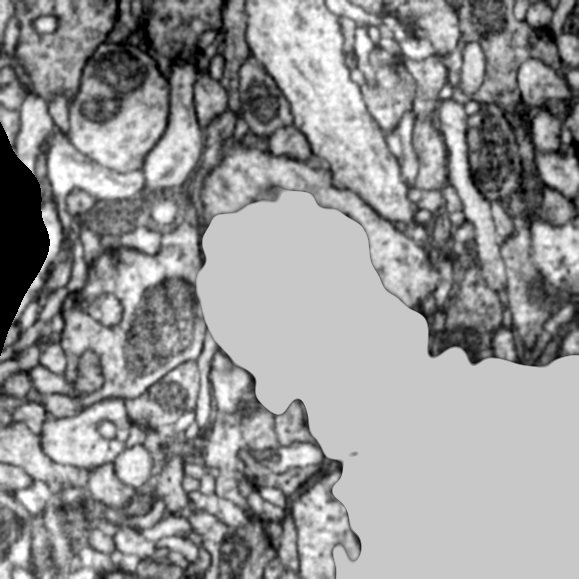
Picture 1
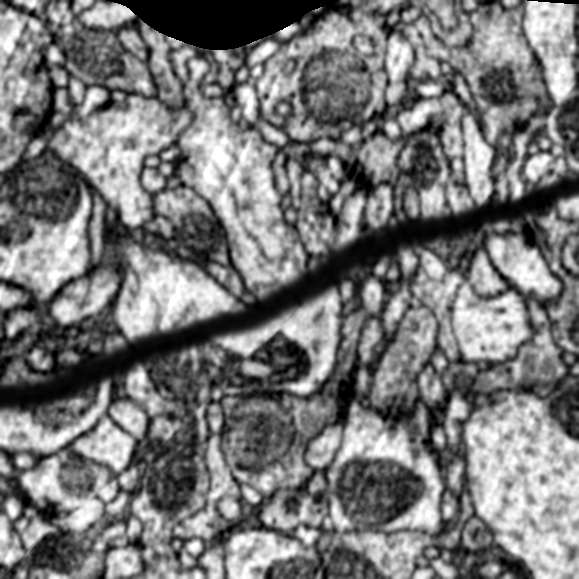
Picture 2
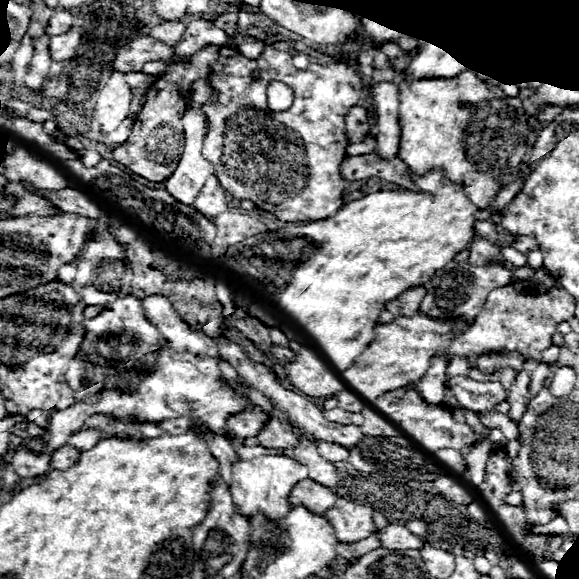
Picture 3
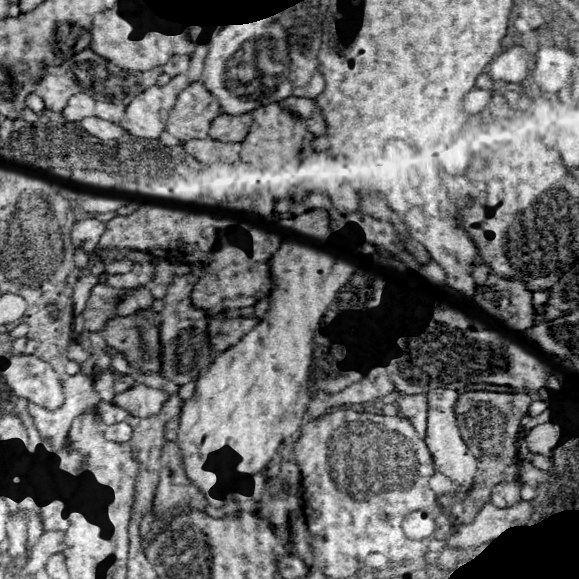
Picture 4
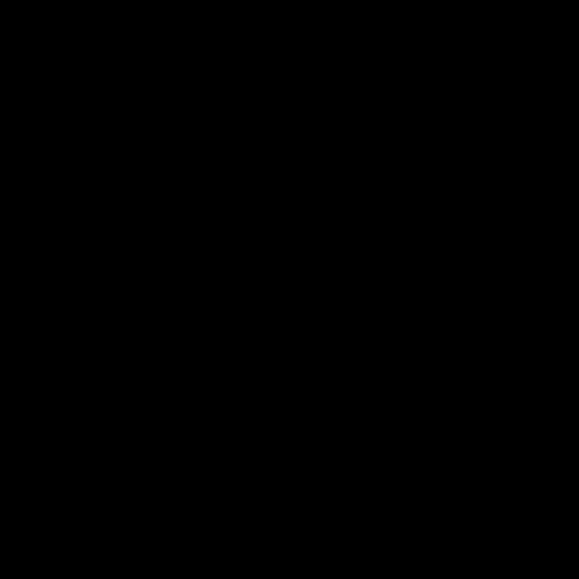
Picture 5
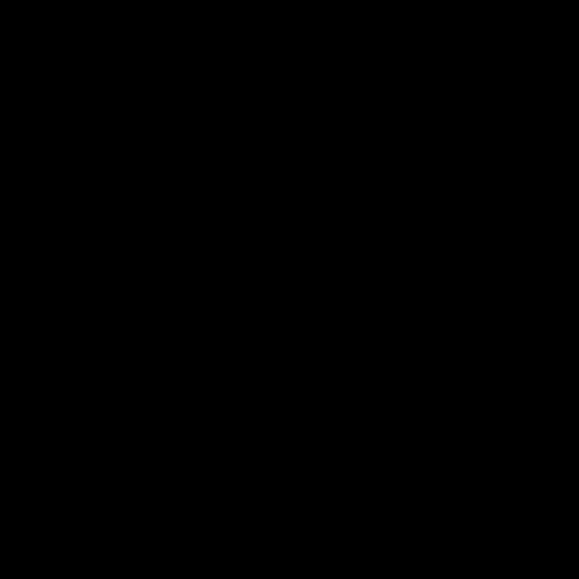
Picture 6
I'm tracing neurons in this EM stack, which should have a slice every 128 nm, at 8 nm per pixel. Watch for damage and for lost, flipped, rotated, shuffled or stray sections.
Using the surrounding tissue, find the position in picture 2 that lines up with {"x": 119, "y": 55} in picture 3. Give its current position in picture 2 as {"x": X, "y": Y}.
{"x": 6, "y": 547}

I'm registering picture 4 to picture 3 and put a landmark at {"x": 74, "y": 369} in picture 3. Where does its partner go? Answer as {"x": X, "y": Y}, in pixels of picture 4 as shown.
{"x": 491, "y": 198}

